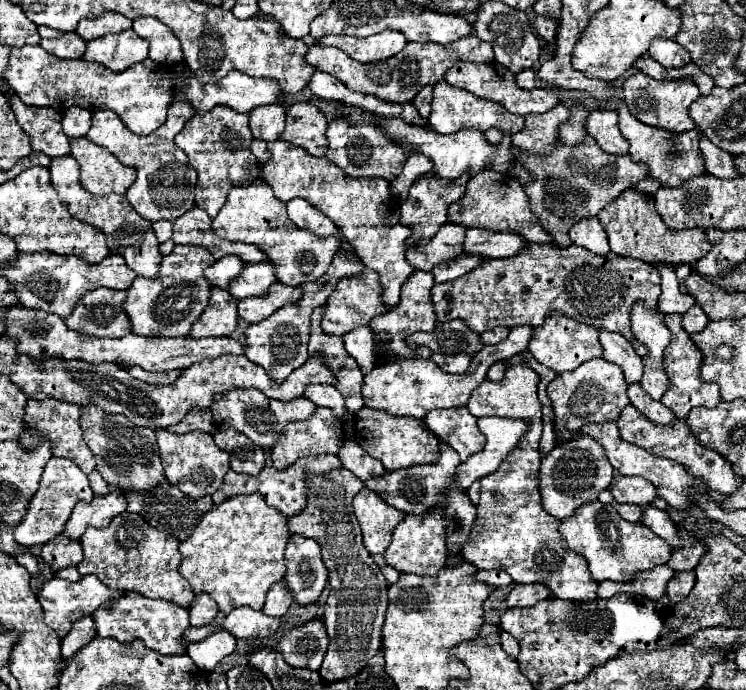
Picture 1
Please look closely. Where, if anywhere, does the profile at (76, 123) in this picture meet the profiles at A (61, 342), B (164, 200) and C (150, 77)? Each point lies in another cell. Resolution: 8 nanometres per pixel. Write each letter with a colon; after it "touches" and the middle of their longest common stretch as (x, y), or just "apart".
A: apart
B: touches (90, 125)
C: touches (77, 105)

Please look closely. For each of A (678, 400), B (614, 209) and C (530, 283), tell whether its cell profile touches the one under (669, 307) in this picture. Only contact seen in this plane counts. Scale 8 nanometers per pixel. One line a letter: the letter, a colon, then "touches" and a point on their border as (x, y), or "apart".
A: touches (673, 313)
B: touches (665, 263)
C: touches (660, 285)

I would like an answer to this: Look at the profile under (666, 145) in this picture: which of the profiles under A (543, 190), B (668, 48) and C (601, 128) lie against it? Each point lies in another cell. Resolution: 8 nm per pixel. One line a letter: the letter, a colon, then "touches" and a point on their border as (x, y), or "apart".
A: touches (641, 162)
B: apart
C: touches (621, 131)

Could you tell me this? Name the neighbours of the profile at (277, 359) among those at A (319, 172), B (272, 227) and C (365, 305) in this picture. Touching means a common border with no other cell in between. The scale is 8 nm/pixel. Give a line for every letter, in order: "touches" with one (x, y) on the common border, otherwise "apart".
A: touches (360, 260)
B: touches (322, 275)
C: touches (340, 279)

